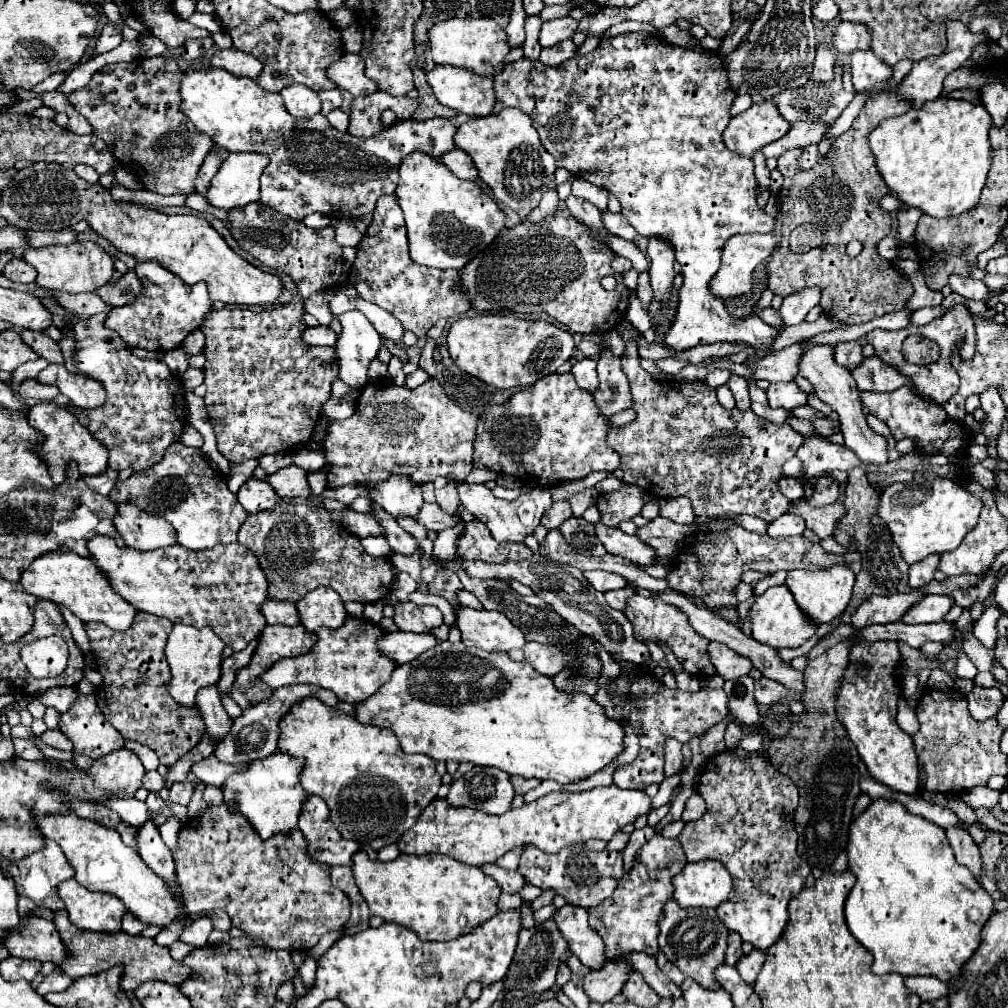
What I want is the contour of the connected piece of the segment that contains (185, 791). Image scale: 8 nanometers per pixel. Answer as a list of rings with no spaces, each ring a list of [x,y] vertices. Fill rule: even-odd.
[[[185,780],[185,782],[175,782],[175,784],[171,786],[171,790],[169,790],[169,800],[171,800],[173,804],[183,804],[183,806],[187,806],[189,800],[191,800],[191,794],[193,794],[193,784],[191,784],[189,780]]]

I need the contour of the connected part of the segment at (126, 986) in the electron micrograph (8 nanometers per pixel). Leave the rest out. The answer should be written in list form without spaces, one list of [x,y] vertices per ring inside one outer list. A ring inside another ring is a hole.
[[[67,910],[55,912],[55,926],[61,934],[61,940],[65,942],[65,946],[71,952],[69,960],[63,962],[59,968],[65,970],[65,974],[69,974],[71,978],[81,978],[85,974],[97,974],[107,968],[113,968],[115,964],[123,964],[125,974],[123,974],[121,988],[125,992],[131,992],[131,990],[139,988],[139,984],[145,984],[149,980],[163,980],[163,982],[179,986],[179,984],[183,984],[183,980],[187,980],[187,976],[191,976],[191,968],[187,968],[179,960],[173,960],[169,954],[169,946],[159,946],[153,938],[145,938],[141,934],[127,936],[125,932],[117,932],[115,936],[99,936],[99,932],[97,934],[83,932],[83,930],[75,928],[75,924],[69,922]]]

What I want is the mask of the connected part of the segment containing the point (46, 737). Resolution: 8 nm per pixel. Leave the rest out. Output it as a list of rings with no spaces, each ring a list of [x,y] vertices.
[[[47,730],[47,732],[43,732],[41,736],[39,736],[47,746],[53,746],[53,748],[57,748],[57,750],[73,750],[73,744],[71,744],[71,740],[61,732],[61,730]]]

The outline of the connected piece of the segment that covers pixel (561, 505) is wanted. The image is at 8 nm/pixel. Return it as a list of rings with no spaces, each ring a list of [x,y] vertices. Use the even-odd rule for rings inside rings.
[[[553,502],[551,508],[543,514],[541,524],[543,524],[543,526],[547,526],[549,530],[553,530],[553,528],[559,528],[559,526],[571,516],[572,511],[569,502]]]

